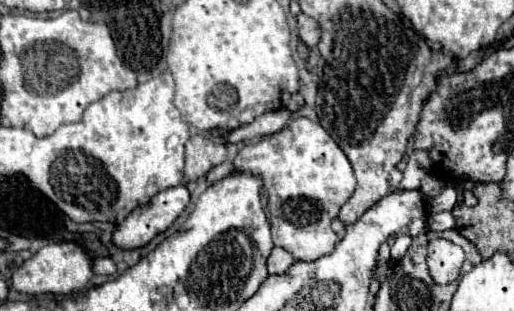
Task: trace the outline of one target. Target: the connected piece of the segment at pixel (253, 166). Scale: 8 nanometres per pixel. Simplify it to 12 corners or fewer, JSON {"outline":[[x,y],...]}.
{"outline":[[307,117],[245,145],[273,243],[297,261],[335,251],[355,191],[333,137]]}

